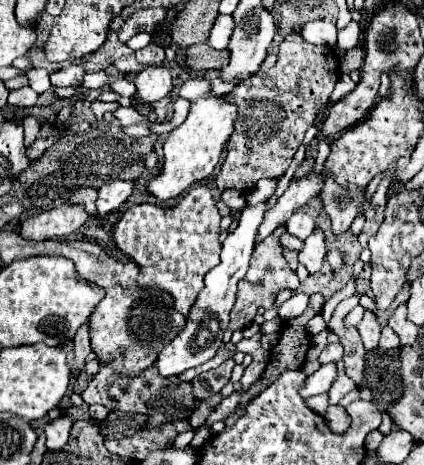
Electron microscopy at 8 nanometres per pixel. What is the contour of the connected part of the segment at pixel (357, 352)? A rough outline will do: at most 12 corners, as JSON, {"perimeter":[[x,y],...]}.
{"perimeter":[[359,295],[337,305],[329,331],[343,345],[345,373],[361,391],[365,347],[357,328],[343,323]]}

